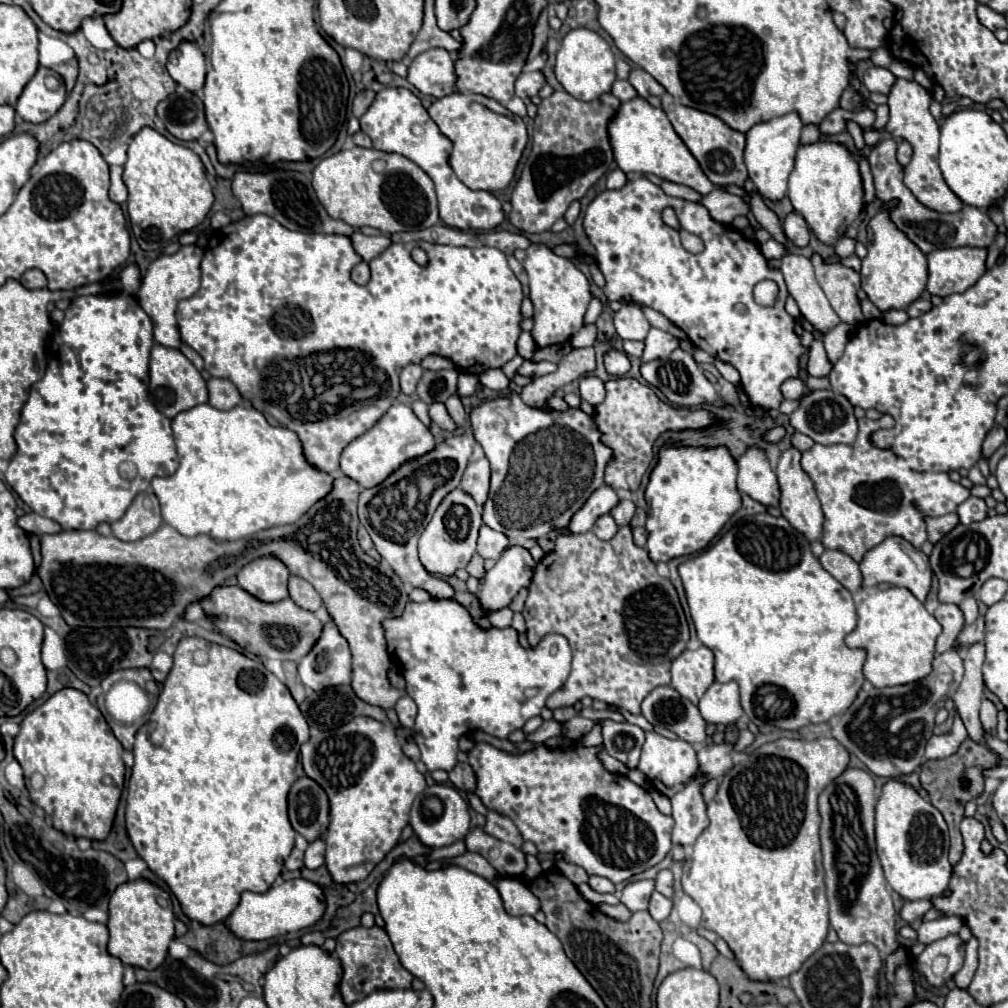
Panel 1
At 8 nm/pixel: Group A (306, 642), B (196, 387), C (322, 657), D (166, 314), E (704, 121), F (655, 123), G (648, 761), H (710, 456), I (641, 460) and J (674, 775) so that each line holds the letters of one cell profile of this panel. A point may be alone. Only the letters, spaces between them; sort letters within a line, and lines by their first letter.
A
B
C
D
E
F
G J
H
I

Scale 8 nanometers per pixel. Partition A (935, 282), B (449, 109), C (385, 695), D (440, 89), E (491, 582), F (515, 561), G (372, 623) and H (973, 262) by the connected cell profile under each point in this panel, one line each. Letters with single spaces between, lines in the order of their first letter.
A H
B
C G
D
E F

